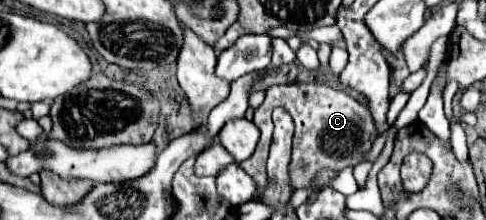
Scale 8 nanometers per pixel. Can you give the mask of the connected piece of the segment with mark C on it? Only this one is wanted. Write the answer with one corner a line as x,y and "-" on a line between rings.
291,83
291,85
273,85
267,89
267,97
261,107
255,111
253,121
259,127
260,138
253,155
239,165
247,171
257,187
259,197
267,187
266,161
272,141
272,111
273,107
283,107
295,121
293,133
293,157
291,157
291,185
295,189
307,187
309,181
321,169
343,169
343,165
357,165
365,151
371,149
375,141
375,125
369,115
369,109
349,97
341,89
333,89
321,83

